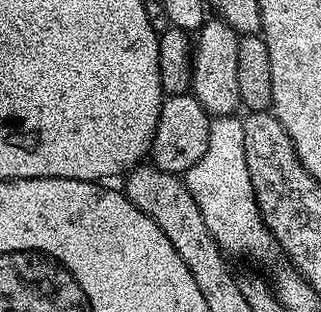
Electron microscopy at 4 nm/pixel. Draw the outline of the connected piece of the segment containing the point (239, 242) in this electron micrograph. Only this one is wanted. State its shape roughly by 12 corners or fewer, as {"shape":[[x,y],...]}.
{"shape":[[211,121],[182,179],[225,257],[274,248],[246,170],[244,122]]}

